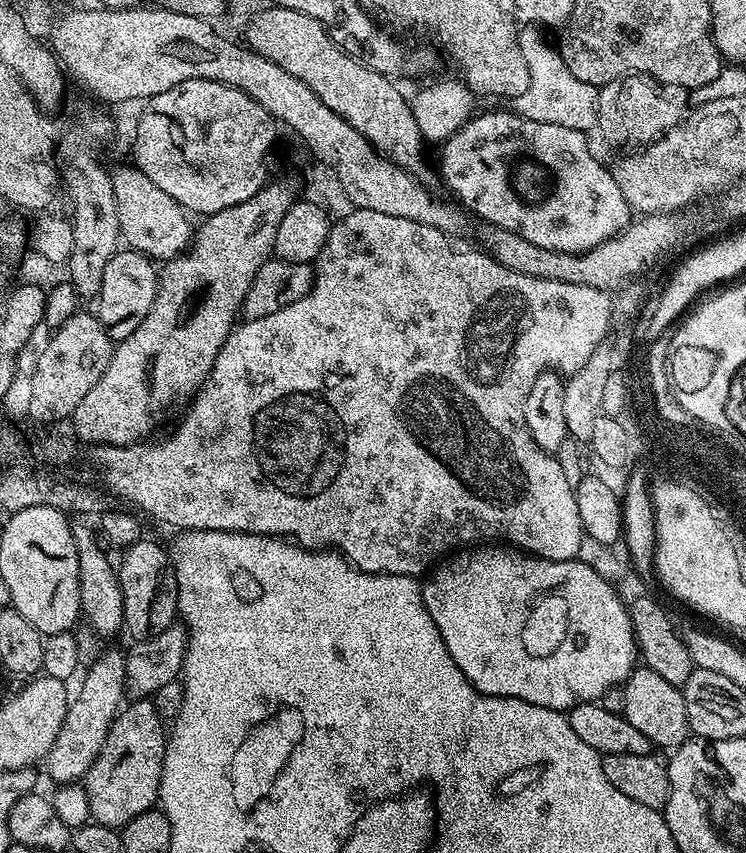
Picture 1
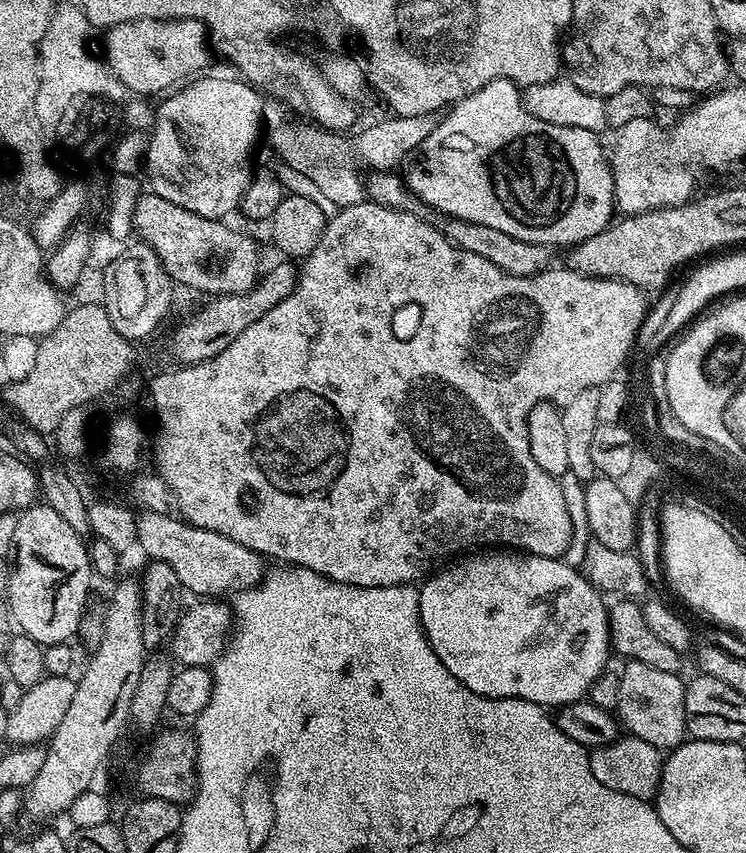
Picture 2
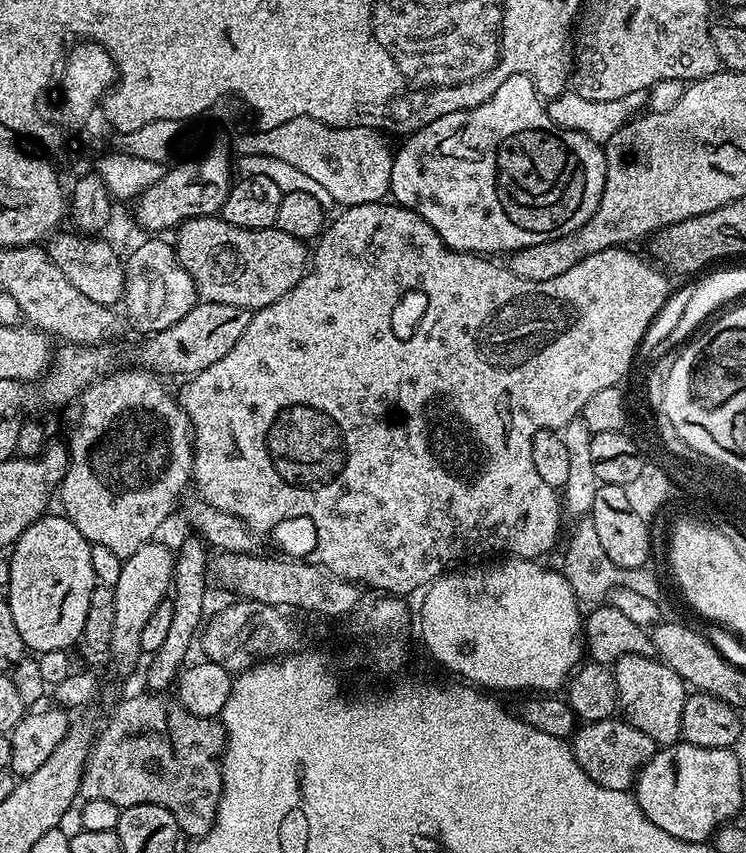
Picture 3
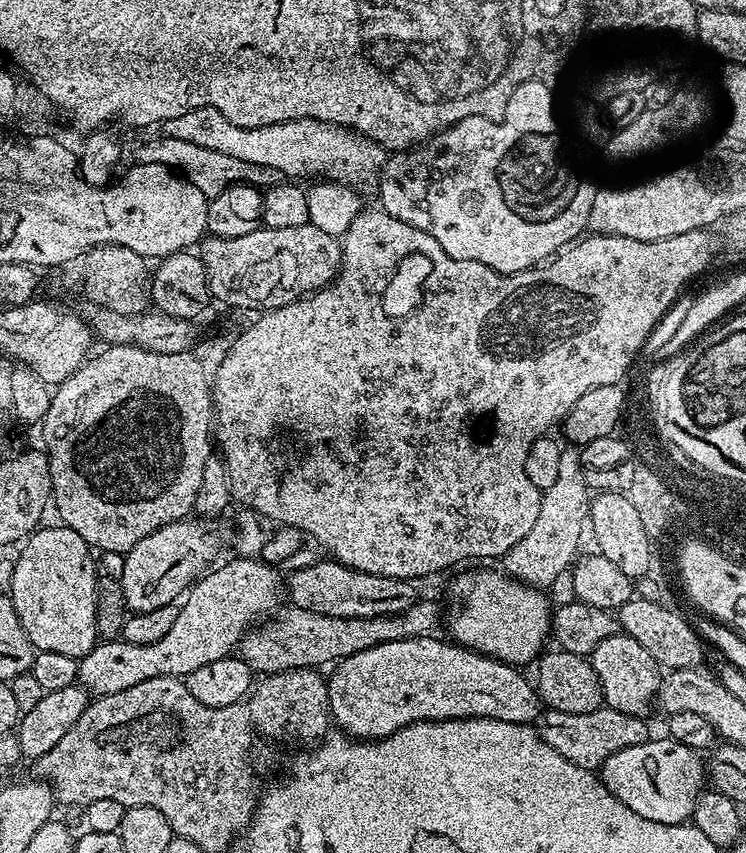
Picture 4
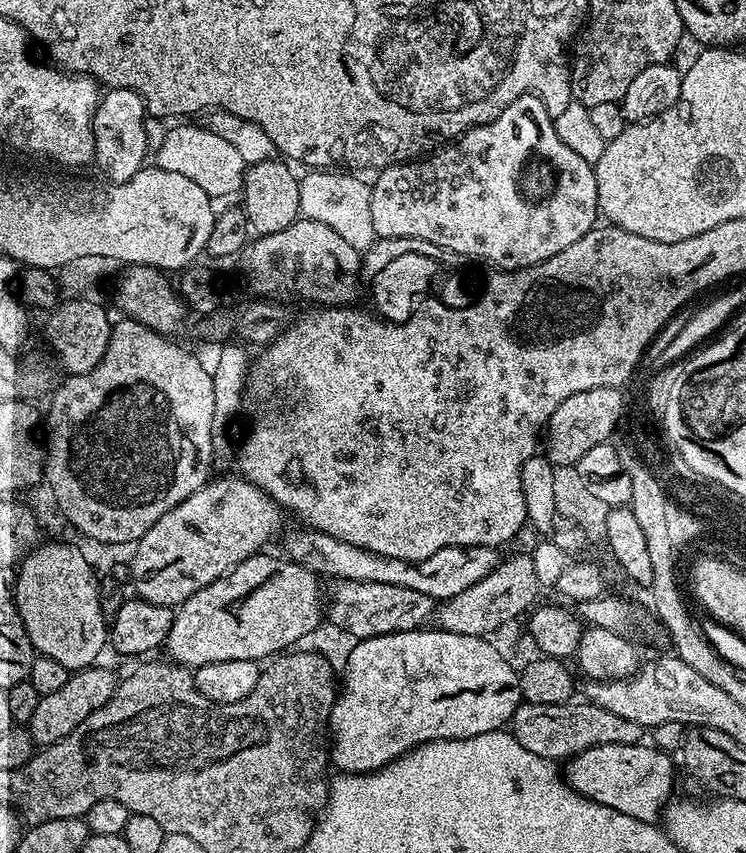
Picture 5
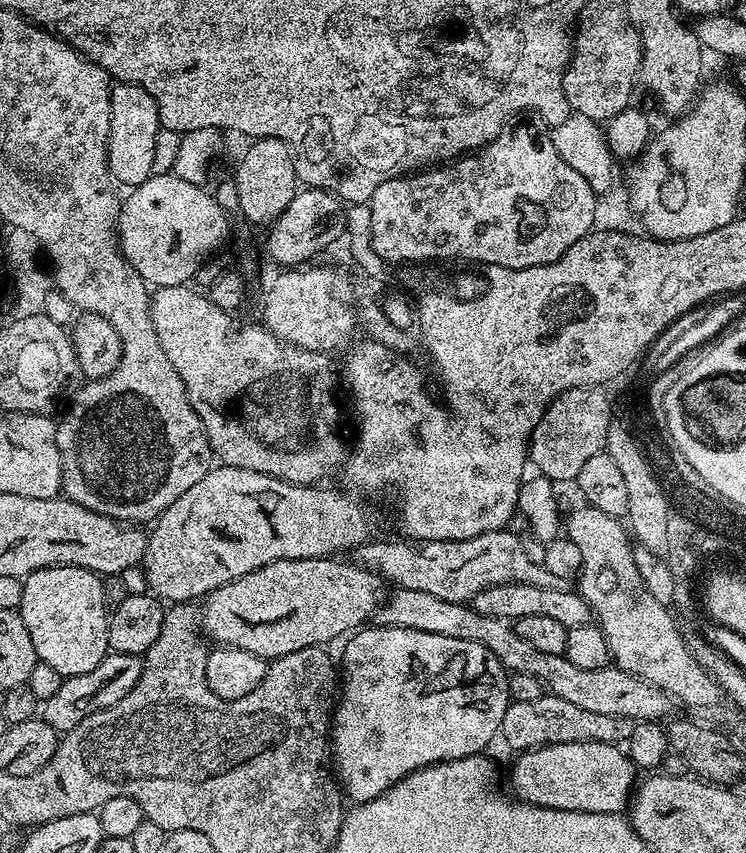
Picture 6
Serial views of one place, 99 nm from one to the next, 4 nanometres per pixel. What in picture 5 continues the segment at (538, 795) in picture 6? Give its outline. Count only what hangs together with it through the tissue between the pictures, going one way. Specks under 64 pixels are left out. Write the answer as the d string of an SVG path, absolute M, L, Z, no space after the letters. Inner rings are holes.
M644 742L603 744L572 757L567 765L568 772L566 768L566 779L572 789L587 800L630 814L630 818L638 818L647 824L656 824L656 815L659 812L661 815L673 799L672 783L676 780L676 772L672 769L672 759L669 753Z

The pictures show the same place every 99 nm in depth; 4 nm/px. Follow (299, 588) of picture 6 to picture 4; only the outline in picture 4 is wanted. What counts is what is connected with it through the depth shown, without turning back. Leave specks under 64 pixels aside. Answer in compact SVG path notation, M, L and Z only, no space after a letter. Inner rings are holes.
M260 558L231 559L225 564L217 563L211 570L205 571L204 575L188 589L178 607L178 618L174 618L174 626L170 626L170 631L162 638L158 638L158 642L150 646L134 646L123 638L106 640L97 642L85 656L79 657L80 687L91 693L93 697L109 696L118 694L118 690L130 690L130 686L138 686L138 682L146 682L146 678L163 676L183 678L198 670L198 666L207 666L210 662L218 662L218 658L233 655L239 649L241 638L253 625L261 618L271 617L281 607L279 604L280 596L282 600L282 576L276 573L278 571L273 565L263 562Z

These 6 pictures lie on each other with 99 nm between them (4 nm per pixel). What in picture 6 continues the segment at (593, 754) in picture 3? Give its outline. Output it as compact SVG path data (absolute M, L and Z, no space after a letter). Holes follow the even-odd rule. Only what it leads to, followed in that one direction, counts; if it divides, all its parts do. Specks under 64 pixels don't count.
M543 694L536 701L518 702L512 700L506 710L506 718L502 718L499 735L513 748L513 753L529 752L531 748L541 748L547 744L569 744L570 742L606 742L623 745L630 738L633 721L614 714L594 714L590 710L581 710L566 702L566 698L558 698L551 694Z

